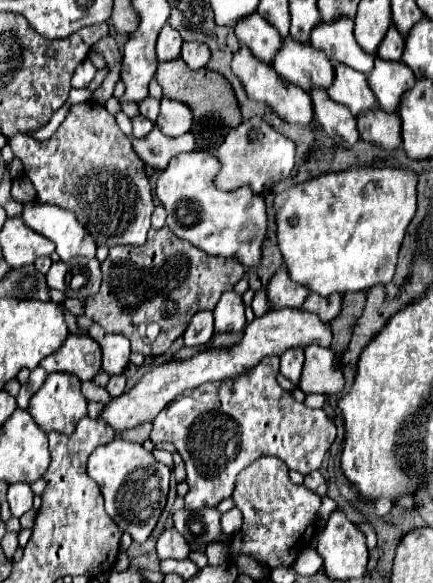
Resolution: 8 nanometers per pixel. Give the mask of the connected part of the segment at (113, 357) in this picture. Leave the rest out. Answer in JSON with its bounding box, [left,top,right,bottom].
[89,323,131,375]

